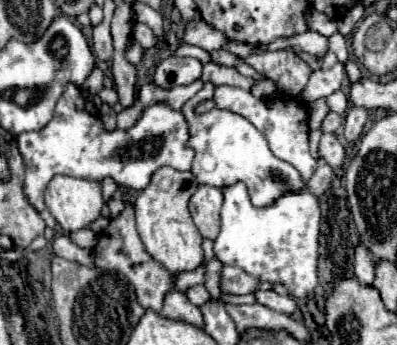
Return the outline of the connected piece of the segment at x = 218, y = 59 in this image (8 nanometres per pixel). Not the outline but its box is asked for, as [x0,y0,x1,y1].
[212,50,240,66]

